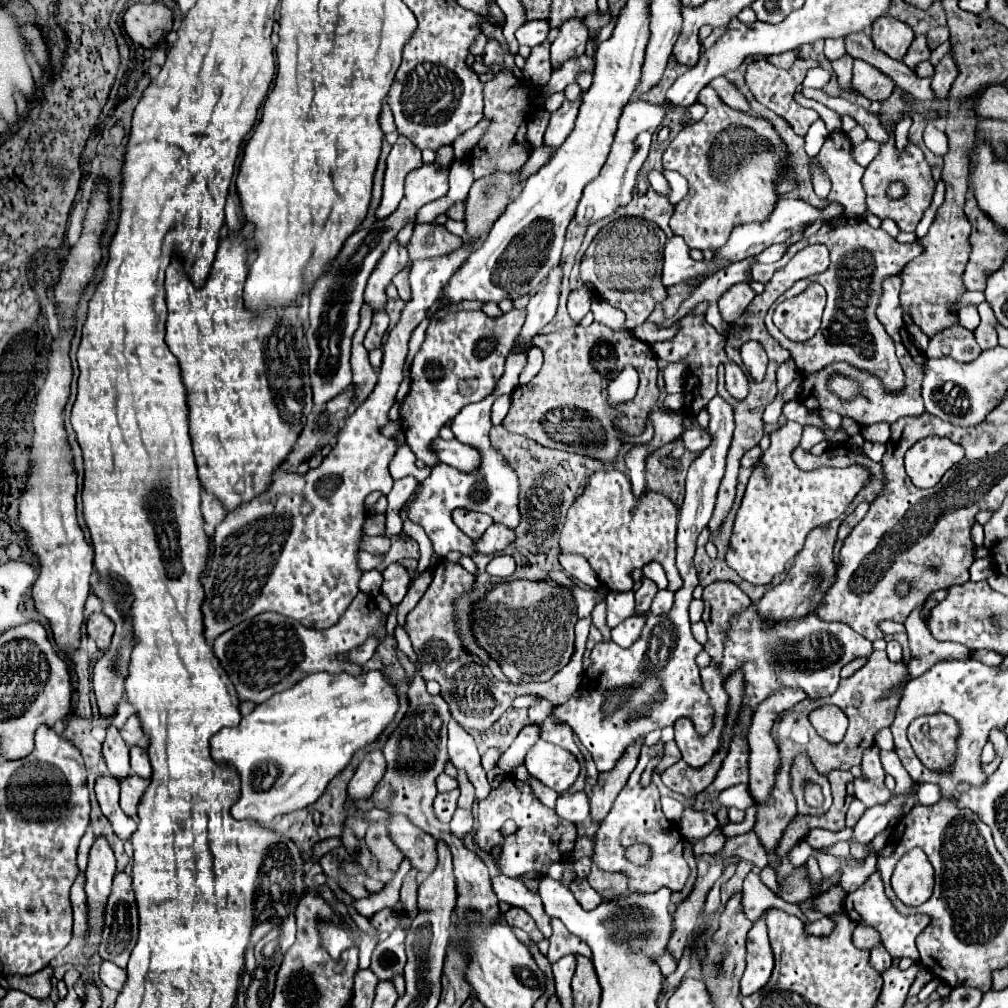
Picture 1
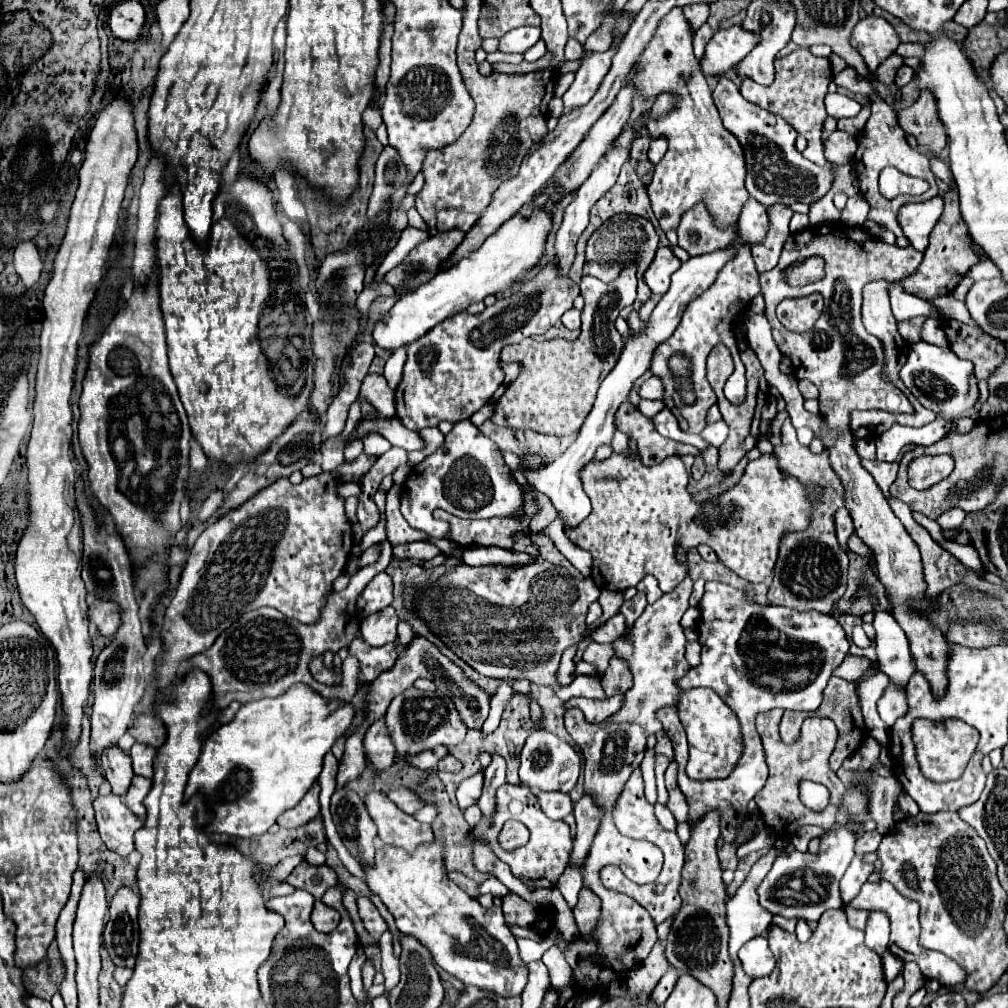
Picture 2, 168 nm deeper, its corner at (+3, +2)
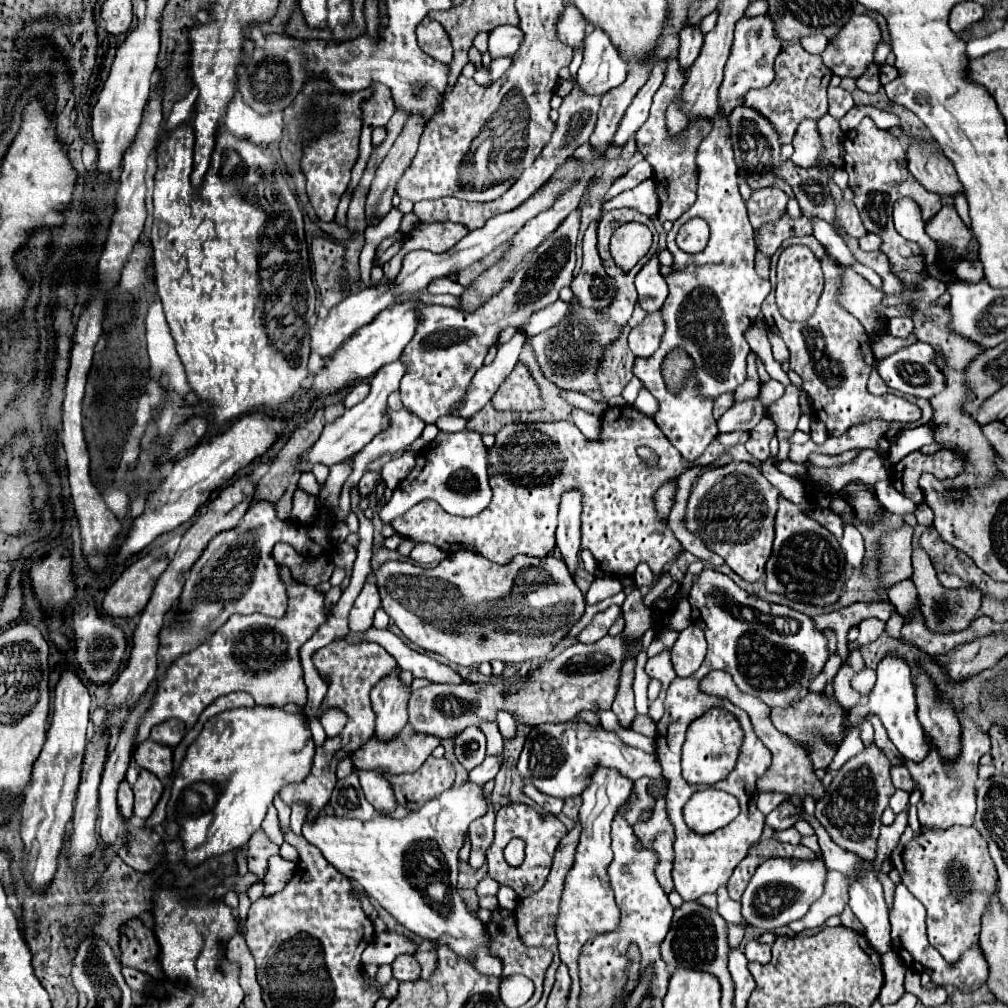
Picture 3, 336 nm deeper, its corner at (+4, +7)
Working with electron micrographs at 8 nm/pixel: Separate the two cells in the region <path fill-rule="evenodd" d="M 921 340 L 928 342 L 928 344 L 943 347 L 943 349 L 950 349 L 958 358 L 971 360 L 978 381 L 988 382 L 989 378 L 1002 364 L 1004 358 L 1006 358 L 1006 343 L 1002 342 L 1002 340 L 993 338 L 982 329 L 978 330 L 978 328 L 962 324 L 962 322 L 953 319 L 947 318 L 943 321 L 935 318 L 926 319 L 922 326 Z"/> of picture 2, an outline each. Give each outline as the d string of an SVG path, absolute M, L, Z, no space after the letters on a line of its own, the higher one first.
M935 318L926 319L926 322L924 322L921 340L928 342L928 344L943 347L943 349L951 348L951 342L949 342L949 337L943 331L940 320Z
M957 320L940 321L958 358L971 360L978 381L988 382L1006 358L1006 343Z

